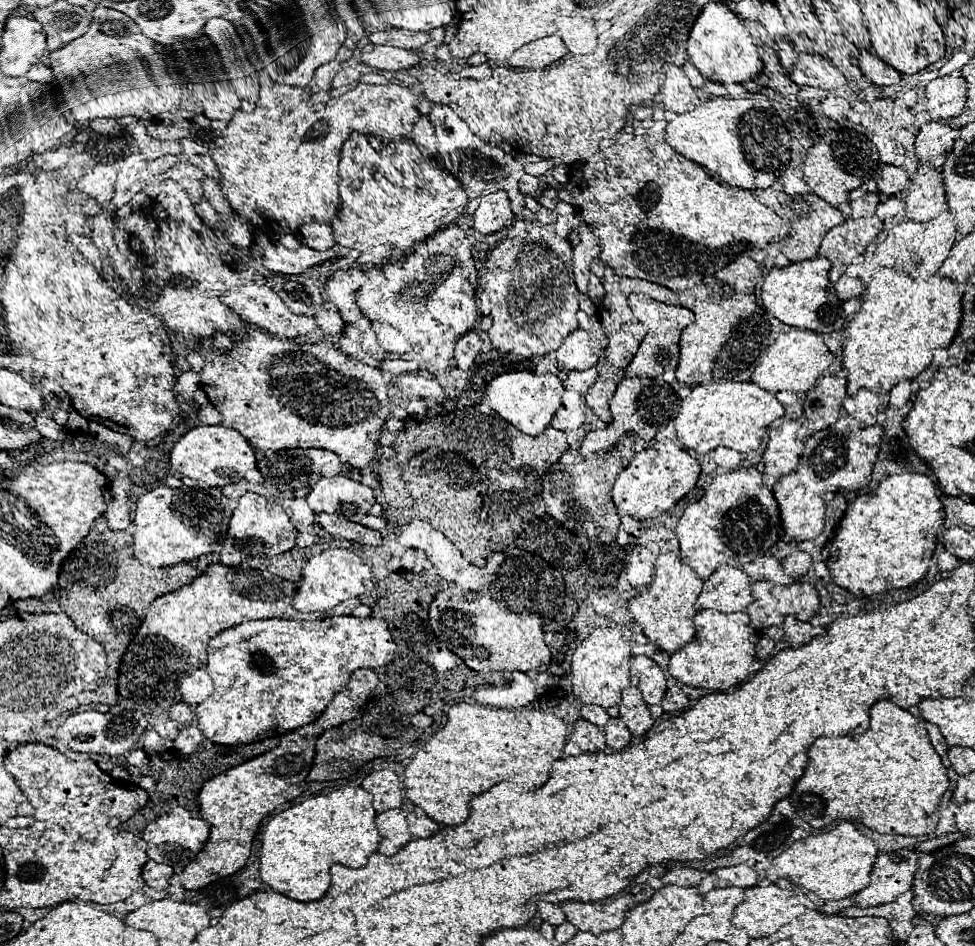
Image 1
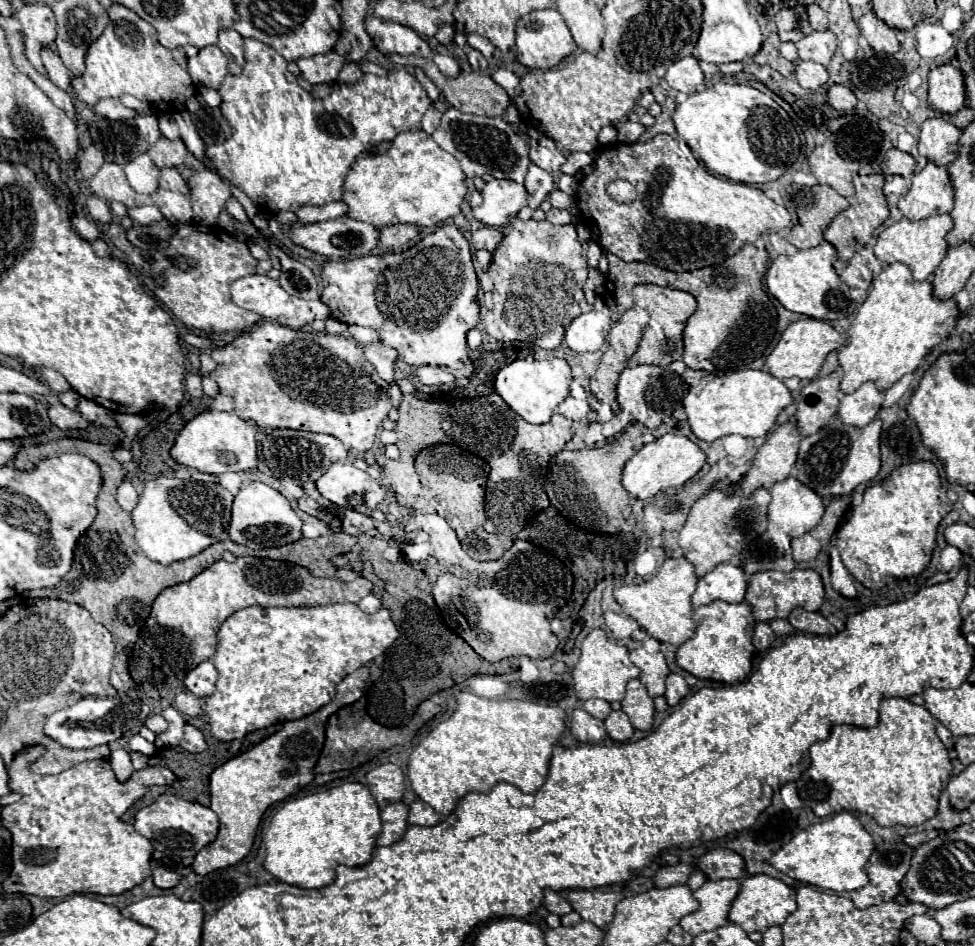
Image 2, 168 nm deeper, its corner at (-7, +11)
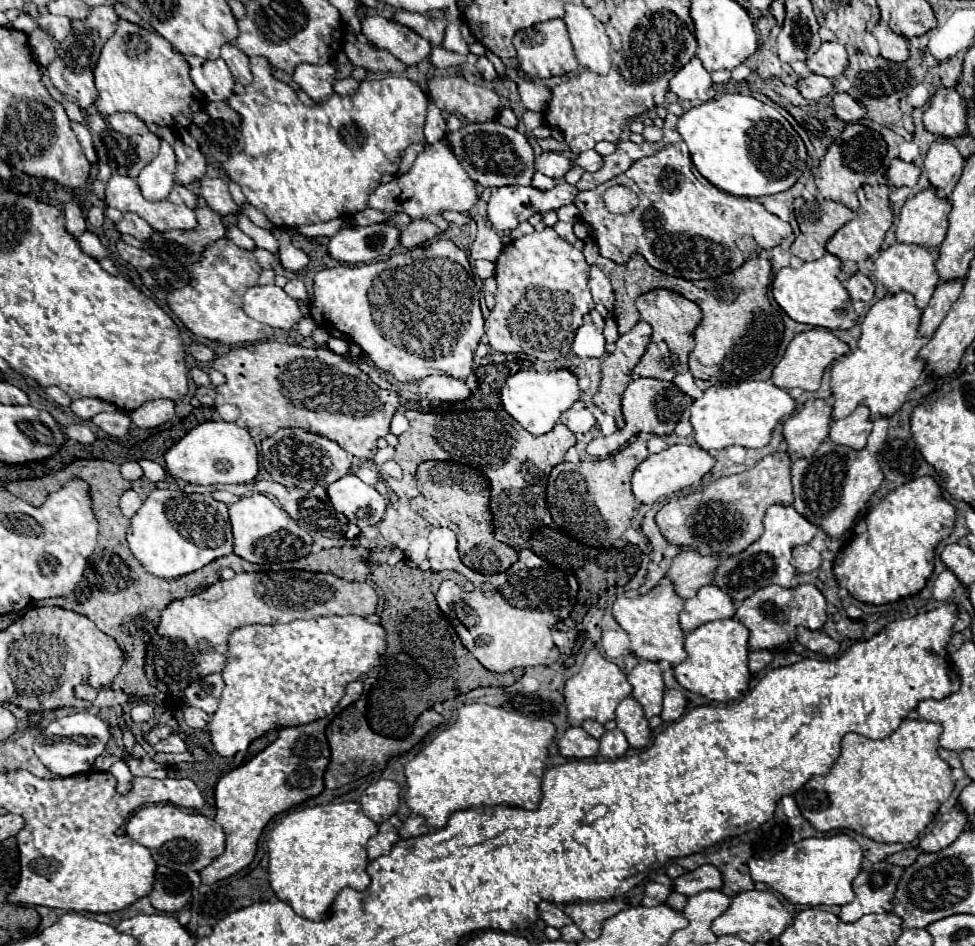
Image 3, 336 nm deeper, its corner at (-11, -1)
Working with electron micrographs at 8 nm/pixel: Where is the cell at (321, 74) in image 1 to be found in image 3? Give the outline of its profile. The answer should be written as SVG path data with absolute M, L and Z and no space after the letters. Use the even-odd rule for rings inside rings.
M302 63L296 67L292 79L300 85L300 89L316 103L324 101L328 95L334 93L334 67L326 65L310 65Z

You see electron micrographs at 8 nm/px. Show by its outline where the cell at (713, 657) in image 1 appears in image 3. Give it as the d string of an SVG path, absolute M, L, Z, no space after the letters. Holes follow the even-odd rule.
M722 619L700 625L698 629L686 633L684 649L688 657L686 661L674 667L676 681L684 689L698 693L710 701L730 703L734 699L740 699L742 693L748 689L750 681L746 641L748 641L748 629L736 619Z

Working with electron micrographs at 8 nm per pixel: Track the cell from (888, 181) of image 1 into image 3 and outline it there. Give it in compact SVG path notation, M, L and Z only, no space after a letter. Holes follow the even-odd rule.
M892 159L886 175L890 185L894 187L914 187L920 177L920 167L916 167L914 163L906 163L902 159Z

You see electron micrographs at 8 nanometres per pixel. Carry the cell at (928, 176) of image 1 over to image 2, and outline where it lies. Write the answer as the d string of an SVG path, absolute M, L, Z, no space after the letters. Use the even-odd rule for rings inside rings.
M928 161L926 167L914 175L910 191L900 197L898 209L908 219L926 219L940 213L950 213L954 207L954 189L944 165Z

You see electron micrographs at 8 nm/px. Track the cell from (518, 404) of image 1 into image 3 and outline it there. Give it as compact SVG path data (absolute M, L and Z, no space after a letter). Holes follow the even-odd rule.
M522 369L516 375L510 375L502 387L504 409L532 435L548 433L558 423L560 415L578 401L578 397L580 397L578 379L568 369L556 369L556 371Z

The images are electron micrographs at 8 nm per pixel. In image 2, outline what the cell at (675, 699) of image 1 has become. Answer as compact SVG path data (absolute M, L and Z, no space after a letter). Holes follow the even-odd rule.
M678 673L668 675L668 679L666 679L666 693L664 693L668 705L678 705L688 695L688 691L690 689L688 689L688 685L686 685L682 675L678 675Z

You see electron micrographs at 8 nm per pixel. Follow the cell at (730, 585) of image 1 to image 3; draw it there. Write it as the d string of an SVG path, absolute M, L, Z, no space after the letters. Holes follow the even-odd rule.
M706 585L692 599L686 599L680 613L680 629L688 633L708 621L730 619L734 611L736 605L726 593L722 593L716 585Z

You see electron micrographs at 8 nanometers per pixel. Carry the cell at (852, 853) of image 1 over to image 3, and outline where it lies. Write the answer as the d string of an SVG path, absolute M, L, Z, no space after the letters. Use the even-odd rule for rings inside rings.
M840 833L834 837L802 839L800 843L786 847L770 859L750 859L748 869L754 881L770 885L792 905L844 905L854 899L852 881L862 871L862 857L860 845L852 837Z

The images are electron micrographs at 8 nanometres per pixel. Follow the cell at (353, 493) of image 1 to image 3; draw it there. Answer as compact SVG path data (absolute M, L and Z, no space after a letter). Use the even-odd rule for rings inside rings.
M346 475L328 485L328 497L334 509L344 513L348 521L360 529L380 523L386 511L386 499L356 475Z

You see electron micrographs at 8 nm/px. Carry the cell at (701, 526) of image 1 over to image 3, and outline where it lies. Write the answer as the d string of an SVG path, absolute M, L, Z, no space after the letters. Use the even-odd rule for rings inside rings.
M686 549L674 557L666 577L674 585L674 591L678 597L690 599L698 593L700 587L712 583L720 561L722 559L718 555L704 557L692 549Z

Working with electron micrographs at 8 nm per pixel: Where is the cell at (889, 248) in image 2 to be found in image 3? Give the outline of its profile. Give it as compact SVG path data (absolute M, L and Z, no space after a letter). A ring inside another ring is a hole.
M894 243L886 251L880 251L878 259L874 261L874 277L878 283L886 287L886 293L894 295L898 291L908 291L916 299L918 309L926 309L936 285L938 285L938 273L936 273L936 263L938 253L928 251L920 245L906 245L906 243Z

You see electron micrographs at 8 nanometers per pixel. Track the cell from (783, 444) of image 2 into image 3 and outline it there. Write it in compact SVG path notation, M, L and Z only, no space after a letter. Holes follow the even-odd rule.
M774 453L744 473L720 477L702 491L672 497L656 513L656 525L670 545L696 549L704 555L718 553L718 557L732 557L762 535L762 517L770 505L792 505L792 501L790 457L788 453Z

